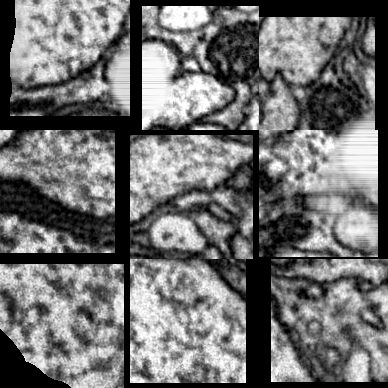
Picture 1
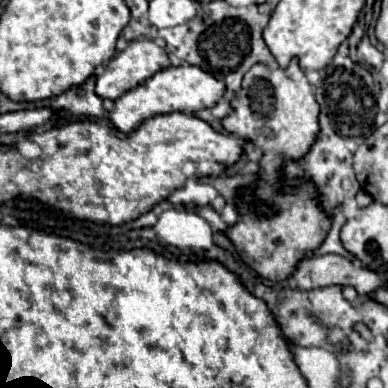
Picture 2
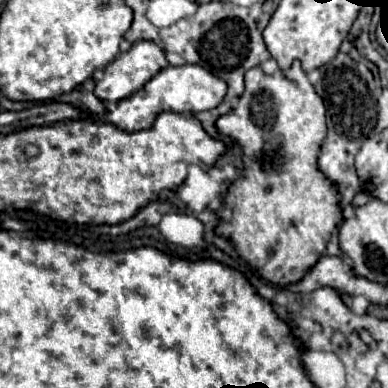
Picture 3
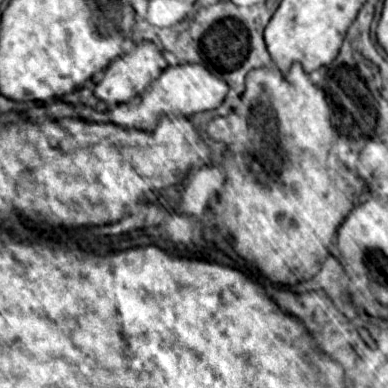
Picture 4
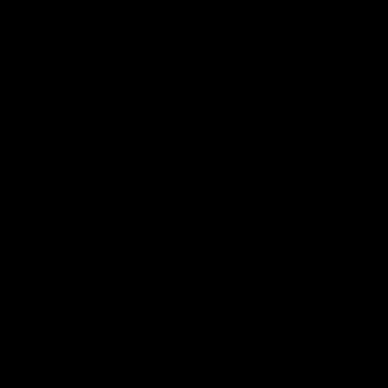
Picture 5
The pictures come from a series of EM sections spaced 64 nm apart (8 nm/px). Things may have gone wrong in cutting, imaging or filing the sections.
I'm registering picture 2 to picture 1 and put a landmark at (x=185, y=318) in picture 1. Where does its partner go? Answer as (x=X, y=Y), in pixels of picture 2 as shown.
(x=198, y=324)

